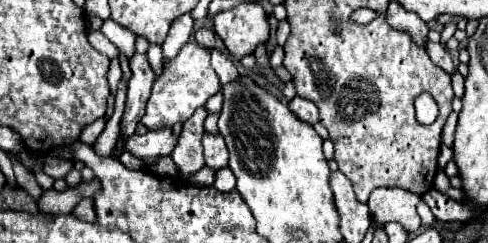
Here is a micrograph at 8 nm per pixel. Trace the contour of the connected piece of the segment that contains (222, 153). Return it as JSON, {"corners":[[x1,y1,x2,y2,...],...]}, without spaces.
{"corners":[[205,133,203,135,203,149,205,149,205,165,207,167,211,167,211,169,227,167,229,153,227,153,225,141,223,141,223,137,219,133,217,135]]}

